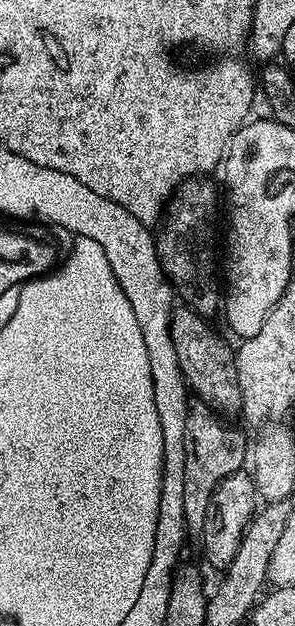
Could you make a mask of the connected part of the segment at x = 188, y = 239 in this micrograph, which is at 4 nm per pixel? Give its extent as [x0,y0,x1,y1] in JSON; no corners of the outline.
[156,178,219,318]

